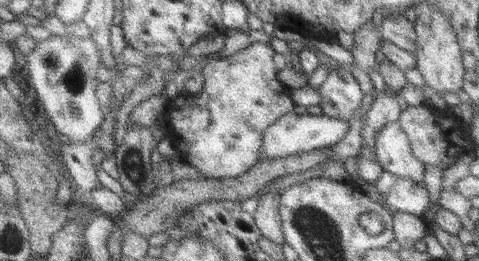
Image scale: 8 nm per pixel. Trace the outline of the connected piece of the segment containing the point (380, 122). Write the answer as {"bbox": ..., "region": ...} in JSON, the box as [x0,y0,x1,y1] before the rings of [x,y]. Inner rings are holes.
{"bbox":[360,88,401,154],"region":[[[388,88],[385,92],[377,91],[364,114],[365,126],[363,126],[363,130],[360,130],[361,147],[366,148],[371,154],[375,149],[373,146],[375,133],[379,131],[379,128],[385,127],[387,123],[396,122],[401,112],[395,97],[393,97],[393,94],[398,93],[388,90]]]}

